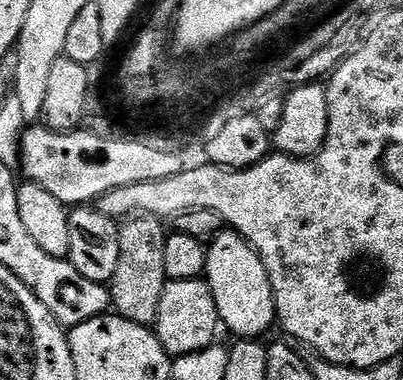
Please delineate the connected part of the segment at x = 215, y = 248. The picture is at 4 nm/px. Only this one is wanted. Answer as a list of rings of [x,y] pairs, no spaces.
[[[226,228],[209,243],[206,251],[206,273],[204,281],[210,285],[212,296],[216,300],[216,312],[219,323],[226,326],[232,333],[238,334],[242,340],[258,340],[262,333],[276,322],[276,311],[274,309],[274,293],[268,272],[264,268],[262,258],[247,244],[243,238],[235,234],[233,230]]]

